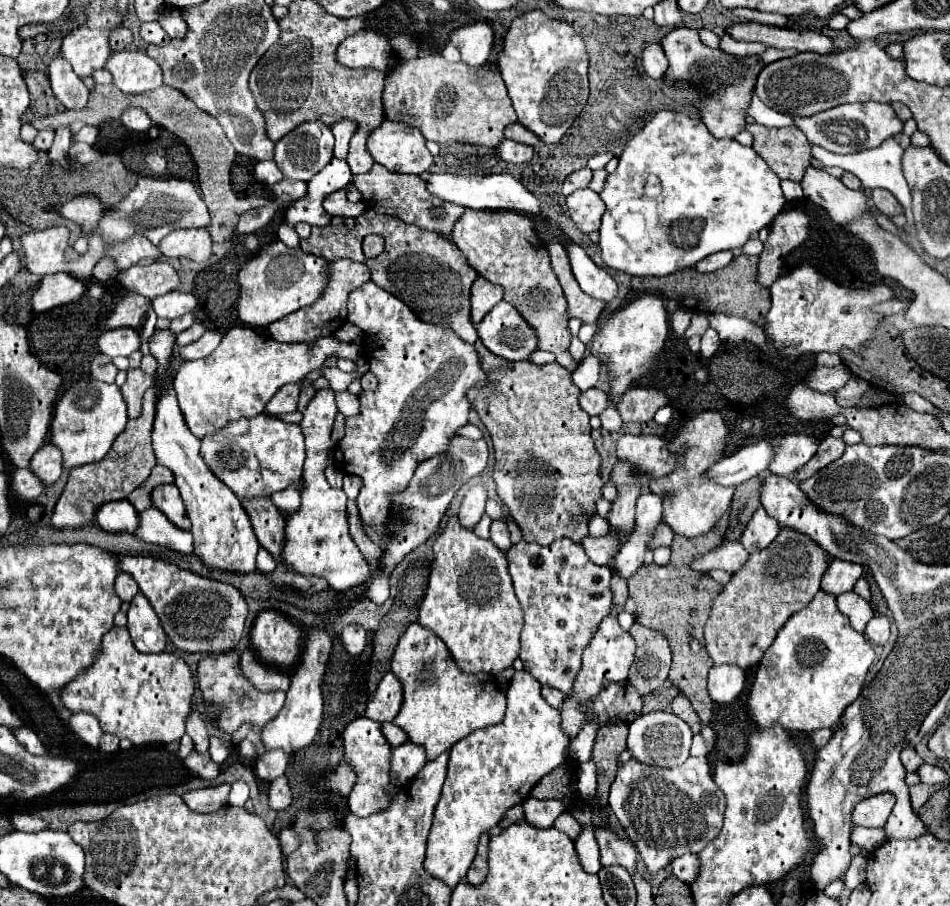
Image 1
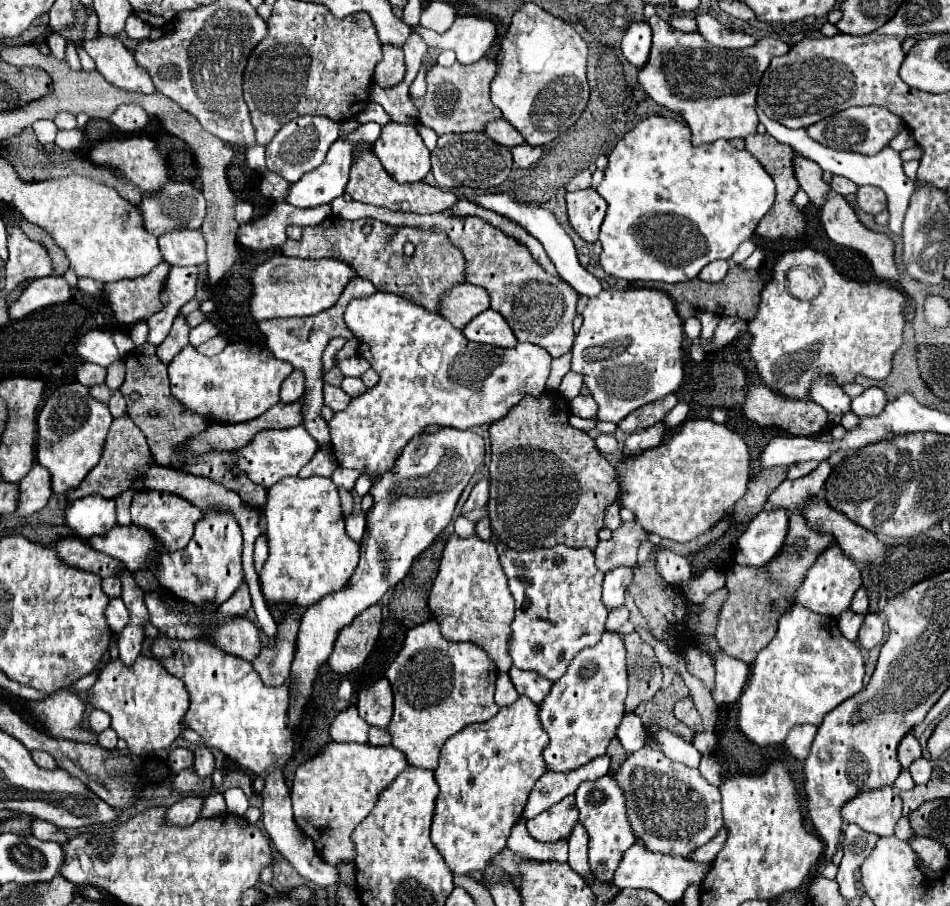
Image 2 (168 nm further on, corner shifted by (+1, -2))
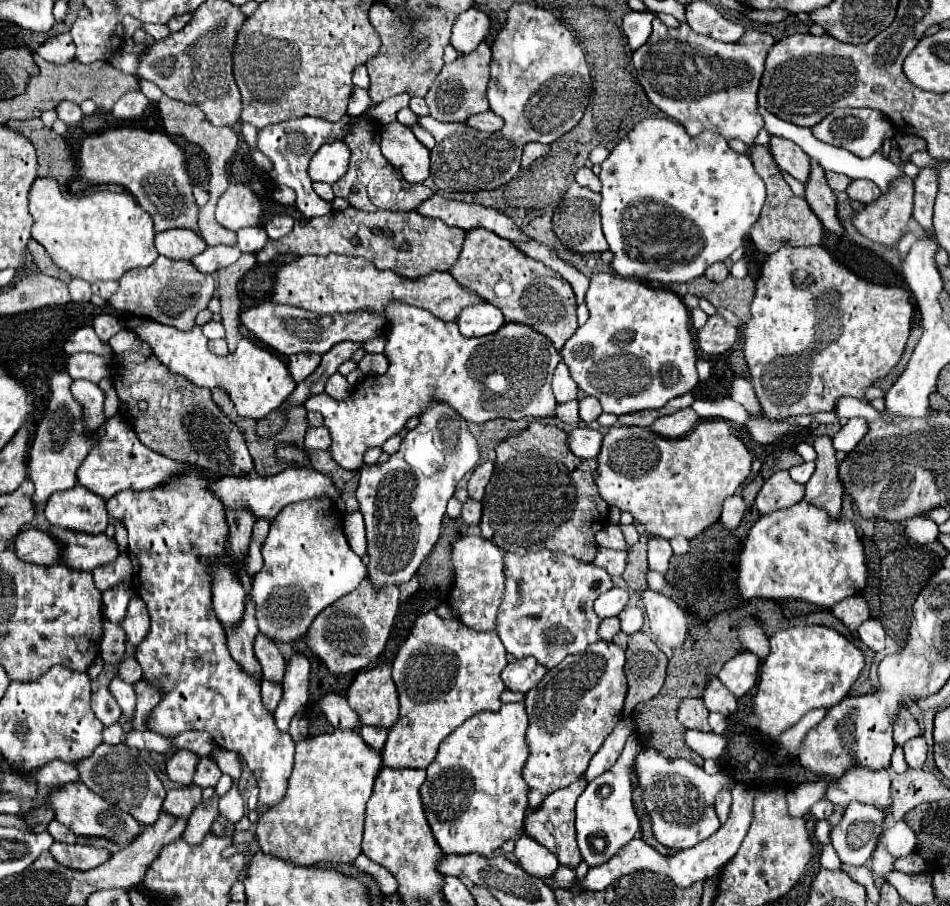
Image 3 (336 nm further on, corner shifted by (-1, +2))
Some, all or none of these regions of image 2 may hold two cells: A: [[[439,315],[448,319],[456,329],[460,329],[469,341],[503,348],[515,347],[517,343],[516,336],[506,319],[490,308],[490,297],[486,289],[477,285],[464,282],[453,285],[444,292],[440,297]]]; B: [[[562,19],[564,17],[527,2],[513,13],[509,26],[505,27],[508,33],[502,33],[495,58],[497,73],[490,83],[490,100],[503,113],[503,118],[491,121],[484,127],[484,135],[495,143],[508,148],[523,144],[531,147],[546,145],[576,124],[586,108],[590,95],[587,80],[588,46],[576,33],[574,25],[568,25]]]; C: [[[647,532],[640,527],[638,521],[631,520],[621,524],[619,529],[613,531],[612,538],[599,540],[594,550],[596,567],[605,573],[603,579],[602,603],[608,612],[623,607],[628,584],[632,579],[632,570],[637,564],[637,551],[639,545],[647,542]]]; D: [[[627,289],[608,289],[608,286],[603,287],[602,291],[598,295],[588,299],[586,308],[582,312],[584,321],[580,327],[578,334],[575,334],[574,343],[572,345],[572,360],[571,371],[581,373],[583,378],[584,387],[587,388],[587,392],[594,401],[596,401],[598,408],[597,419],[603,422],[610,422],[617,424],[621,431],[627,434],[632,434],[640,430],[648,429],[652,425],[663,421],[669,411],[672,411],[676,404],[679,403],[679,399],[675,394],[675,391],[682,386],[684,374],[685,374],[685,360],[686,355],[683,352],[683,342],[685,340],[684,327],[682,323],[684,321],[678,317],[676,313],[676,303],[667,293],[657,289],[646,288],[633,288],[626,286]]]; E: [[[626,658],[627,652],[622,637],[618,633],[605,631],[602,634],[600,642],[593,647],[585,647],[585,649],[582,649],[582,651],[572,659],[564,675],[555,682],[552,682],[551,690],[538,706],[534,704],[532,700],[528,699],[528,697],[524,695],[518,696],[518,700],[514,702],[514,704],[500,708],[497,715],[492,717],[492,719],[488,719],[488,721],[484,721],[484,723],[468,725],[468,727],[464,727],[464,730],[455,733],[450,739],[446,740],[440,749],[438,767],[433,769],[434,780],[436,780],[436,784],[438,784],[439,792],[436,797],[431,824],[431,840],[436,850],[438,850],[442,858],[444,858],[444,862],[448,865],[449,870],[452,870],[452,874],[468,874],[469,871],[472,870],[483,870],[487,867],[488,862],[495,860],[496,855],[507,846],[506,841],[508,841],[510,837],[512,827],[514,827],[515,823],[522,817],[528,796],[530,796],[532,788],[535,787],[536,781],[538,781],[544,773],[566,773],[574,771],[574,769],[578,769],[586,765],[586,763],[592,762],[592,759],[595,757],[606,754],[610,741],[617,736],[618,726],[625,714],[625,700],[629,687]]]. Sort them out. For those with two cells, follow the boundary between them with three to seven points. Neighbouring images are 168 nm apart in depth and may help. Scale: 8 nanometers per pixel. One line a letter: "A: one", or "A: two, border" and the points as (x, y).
A: two, border (489, 308), (474, 316), (460, 329)
B: two, border (502, 118), (505, 118), (513, 126), (523, 137), (525, 143)
C: two, border (632, 568), (618, 566), (605, 573)
D: two, border (674, 394), (670, 393), (664, 398), (648, 402), (636, 408), (624, 416), (617, 424)
E: two, border (538, 706), (537, 718), (548, 738), (547, 745), (541, 754), (547, 771)

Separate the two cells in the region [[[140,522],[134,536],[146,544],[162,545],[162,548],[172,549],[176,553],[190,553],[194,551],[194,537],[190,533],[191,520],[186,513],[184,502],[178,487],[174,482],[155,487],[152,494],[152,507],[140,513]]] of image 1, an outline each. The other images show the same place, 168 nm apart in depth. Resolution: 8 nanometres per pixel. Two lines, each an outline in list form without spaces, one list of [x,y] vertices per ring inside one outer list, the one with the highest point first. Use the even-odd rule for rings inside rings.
[[[174,482],[155,487],[152,494],[152,506],[159,509],[178,529],[191,530],[191,520]]]
[[[148,507],[140,513],[140,522],[134,536],[146,544],[162,545],[176,553],[194,551],[194,537],[190,530],[178,529],[159,509]]]

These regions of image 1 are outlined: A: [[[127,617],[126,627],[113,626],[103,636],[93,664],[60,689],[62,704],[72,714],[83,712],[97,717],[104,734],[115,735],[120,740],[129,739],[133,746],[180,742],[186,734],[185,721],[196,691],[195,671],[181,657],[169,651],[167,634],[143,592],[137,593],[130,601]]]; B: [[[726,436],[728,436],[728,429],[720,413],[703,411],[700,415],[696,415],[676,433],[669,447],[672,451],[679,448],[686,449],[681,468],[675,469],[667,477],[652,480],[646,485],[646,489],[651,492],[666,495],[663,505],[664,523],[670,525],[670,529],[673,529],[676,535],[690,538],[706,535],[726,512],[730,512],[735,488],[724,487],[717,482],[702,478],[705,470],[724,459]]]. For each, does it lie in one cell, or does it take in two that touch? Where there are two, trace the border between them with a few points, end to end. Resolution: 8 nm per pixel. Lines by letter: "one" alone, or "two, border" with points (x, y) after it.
A: two, border (127, 626), (130, 639), (138, 650), (154, 653), (167, 649)
B: one

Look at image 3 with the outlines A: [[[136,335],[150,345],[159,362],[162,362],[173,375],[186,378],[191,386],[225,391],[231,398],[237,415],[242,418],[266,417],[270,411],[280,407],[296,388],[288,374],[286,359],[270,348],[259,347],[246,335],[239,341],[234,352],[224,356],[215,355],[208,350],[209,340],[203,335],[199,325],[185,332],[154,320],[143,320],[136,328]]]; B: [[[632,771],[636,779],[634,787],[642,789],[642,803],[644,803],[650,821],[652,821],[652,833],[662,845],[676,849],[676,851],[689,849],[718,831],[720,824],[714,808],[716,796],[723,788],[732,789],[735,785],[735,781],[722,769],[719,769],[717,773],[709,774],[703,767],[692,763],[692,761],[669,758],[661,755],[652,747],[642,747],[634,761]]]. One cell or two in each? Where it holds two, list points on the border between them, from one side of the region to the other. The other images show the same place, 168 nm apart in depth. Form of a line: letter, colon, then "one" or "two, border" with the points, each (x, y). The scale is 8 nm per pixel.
A: one
B: one

